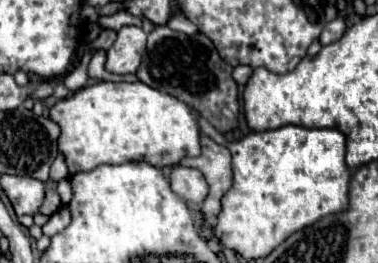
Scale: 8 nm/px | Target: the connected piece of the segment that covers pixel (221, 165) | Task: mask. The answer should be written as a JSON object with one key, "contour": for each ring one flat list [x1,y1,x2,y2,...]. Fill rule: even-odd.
{"contour":[[201,134,201,154,197,158,183,158,179,162,181,166,191,166,197,168,207,184,209,184,209,194,205,202,201,204,205,216,217,216,221,210,221,196,229,190,231,186,231,154,225,146,213,142,207,134]]}

